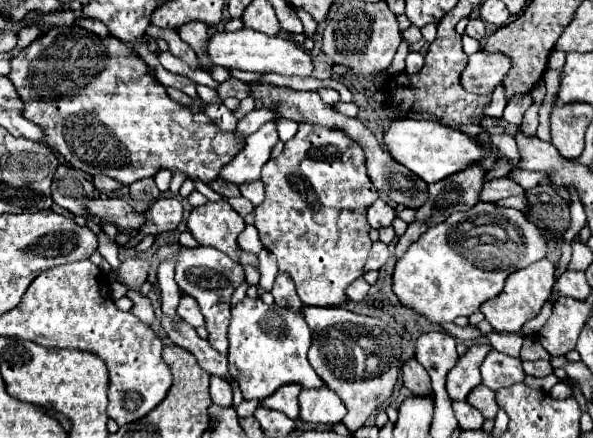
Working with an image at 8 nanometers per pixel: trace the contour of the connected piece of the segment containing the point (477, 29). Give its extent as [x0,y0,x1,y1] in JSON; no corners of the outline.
[466,19,486,41]

